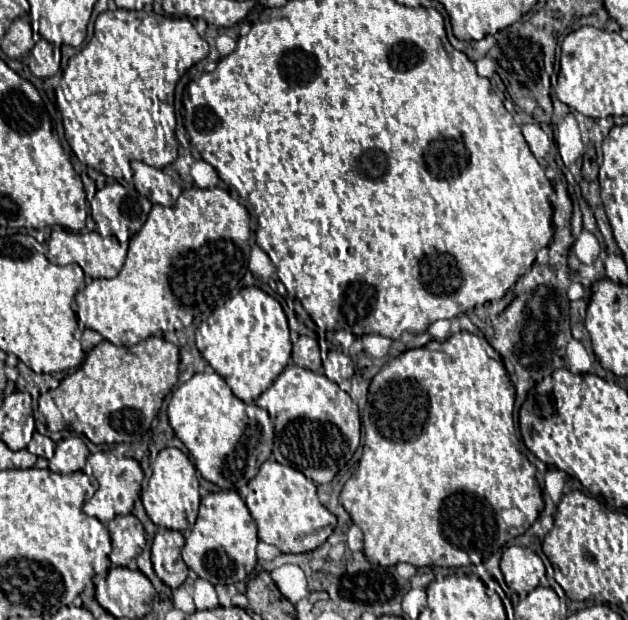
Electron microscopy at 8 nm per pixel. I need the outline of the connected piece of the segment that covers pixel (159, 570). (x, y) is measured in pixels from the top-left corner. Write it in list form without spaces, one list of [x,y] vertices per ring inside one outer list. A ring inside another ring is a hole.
[[[158,528],[152,544],[152,564],[156,576],[172,590],[178,588],[188,576],[188,566],[180,556],[182,546],[184,536],[180,532]]]

